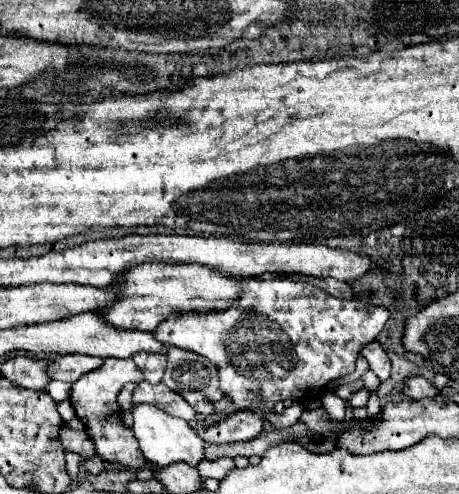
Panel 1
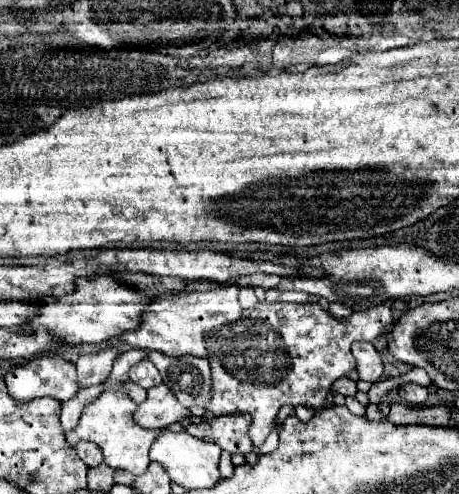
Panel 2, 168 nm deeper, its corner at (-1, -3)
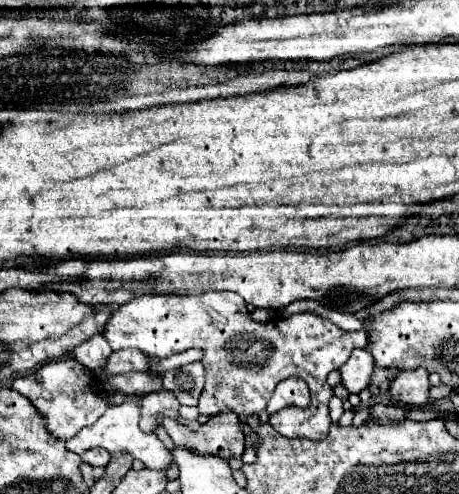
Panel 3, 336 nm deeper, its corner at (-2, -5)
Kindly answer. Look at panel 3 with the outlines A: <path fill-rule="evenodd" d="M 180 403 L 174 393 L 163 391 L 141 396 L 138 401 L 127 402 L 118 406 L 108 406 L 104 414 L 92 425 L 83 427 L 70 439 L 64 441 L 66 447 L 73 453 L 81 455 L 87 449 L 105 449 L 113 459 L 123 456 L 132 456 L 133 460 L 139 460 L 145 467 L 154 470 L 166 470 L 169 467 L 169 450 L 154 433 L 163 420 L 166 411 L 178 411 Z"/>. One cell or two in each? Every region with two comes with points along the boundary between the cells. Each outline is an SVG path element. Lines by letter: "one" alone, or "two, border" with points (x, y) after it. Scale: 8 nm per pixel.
A: two, border (138, 401), (140, 406), (139, 428), (144, 432), (153, 433)

